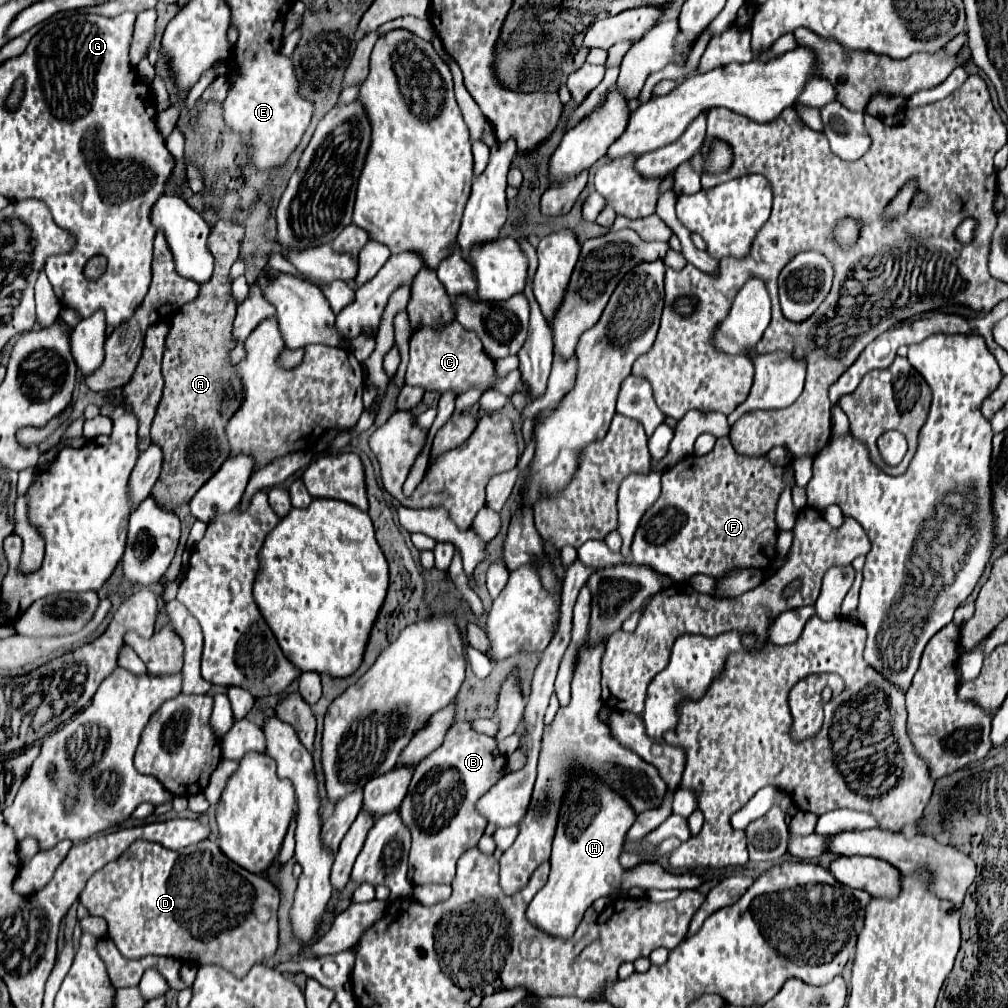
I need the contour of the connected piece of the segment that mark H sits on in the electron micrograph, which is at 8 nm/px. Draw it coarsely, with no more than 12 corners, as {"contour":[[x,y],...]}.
{"contour":[[575,777],[559,809],[549,881],[527,919],[569,939],[621,887],[697,889],[697,873],[619,865],[631,805]]}

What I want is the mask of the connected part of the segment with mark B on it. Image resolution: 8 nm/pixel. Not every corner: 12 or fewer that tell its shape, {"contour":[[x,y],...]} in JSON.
{"contour":[[457,721],[399,807],[411,885],[451,883],[497,741]]}

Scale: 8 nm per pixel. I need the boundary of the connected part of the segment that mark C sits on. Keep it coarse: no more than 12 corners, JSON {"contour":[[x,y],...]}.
{"contour":[[459,323],[411,337],[409,383],[463,393],[515,393],[519,371],[497,381],[495,361]]}

